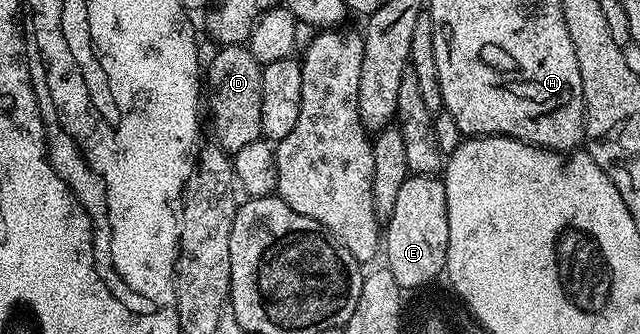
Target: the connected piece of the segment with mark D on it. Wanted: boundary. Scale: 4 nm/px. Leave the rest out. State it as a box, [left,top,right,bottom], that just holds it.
[205,45,263,152]

